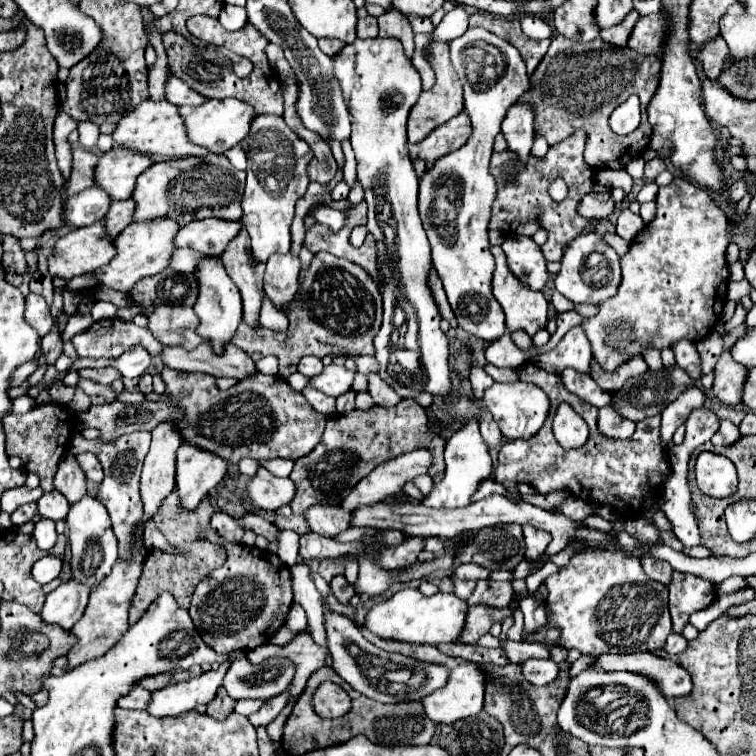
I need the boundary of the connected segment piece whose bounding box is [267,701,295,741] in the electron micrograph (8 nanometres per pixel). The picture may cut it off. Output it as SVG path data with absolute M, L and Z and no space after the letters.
M295 701L287 703L287 705L285 705L285 709L279 713L279 717L277 717L275 721L271 721L271 725L267 725L267 733L271 735L271 739L273 739L273 741L281 741L283 725L285 725L285 721L287 721L287 717L289 717L291 709L293 709L293 703L295 703Z

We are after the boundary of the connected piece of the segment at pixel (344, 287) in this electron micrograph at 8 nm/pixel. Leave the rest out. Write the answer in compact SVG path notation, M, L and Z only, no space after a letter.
M327 251L315 253L311 263L301 269L299 291L291 303L291 307L287 307L285 311L289 317L287 331L271 331L271 329L263 327L261 323L257 323L257 327L251 327L243 321L233 337L233 343L237 347L241 347L255 361L259 361L265 355L275 355L279 359L279 377L283 377L283 379L293 375L297 371L299 359L303 359L307 355L315 355L319 359L323 359L325 355L375 355L373 339L381 327L381 315L383 315L381 293L379 293L379 287L375 285L375 281L371 279L371 275L367 271L363 271L363 267L359 267L347 259L339 259Z

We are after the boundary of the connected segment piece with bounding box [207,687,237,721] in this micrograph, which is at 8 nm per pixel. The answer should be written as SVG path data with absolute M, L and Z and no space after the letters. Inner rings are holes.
M221 687L219 689L219 695L207 705L207 715L211 715L213 719L217 719L217 721L223 721L229 713L233 713L233 709L235 709L235 699L231 699L229 695L227 695L227 691Z

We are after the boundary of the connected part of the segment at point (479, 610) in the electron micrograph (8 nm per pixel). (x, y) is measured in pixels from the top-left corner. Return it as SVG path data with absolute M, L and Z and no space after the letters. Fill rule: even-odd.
M511 601L509 607L489 607L489 605L473 605L467 613L467 627L463 629L463 635L459 637L461 643L475 643L479 637L489 633L493 623L503 623L507 617L513 615L517 607L517 601Z

